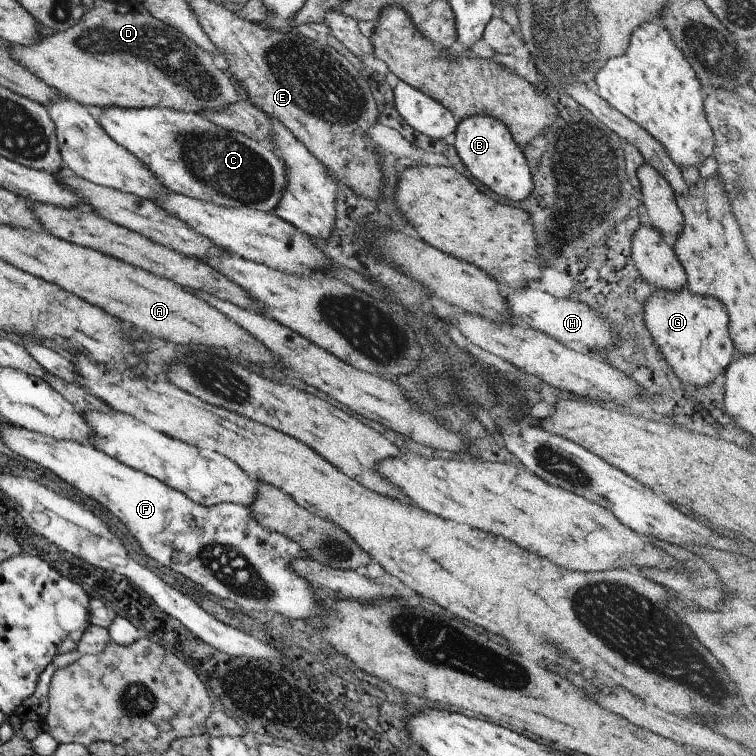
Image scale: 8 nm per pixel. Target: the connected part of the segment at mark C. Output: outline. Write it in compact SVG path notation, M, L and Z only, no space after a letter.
M109 106L109 108L102 108L103 112L99 114L97 122L99 126L107 133L107 136L111 137L111 140L115 144L119 144L120 147L125 148L127 152L131 152L141 164L151 172L151 176L155 176L157 182L163 184L167 190L171 190L171 193L177 193L186 197L191 197L201 202L213 203L225 208L240 207L245 205L247 208L271 213L279 202L283 190L285 190L285 184L287 184L287 174L285 166L283 166L283 160L275 156L271 148L265 146L265 144L255 142L250 138L247 138L244 134L233 132L232 130L225 130L216 124L213 124L210 120L207 120L203 115L194 112L175 112L175 110L167 110L167 108L115 108Z

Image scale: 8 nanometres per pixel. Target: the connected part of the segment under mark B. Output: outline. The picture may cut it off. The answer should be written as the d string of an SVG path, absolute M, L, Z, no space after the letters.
M467 116L456 125L453 146L467 172L503 200L517 202L529 196L533 188L533 170L528 167L522 146L515 144L511 132L493 116Z

